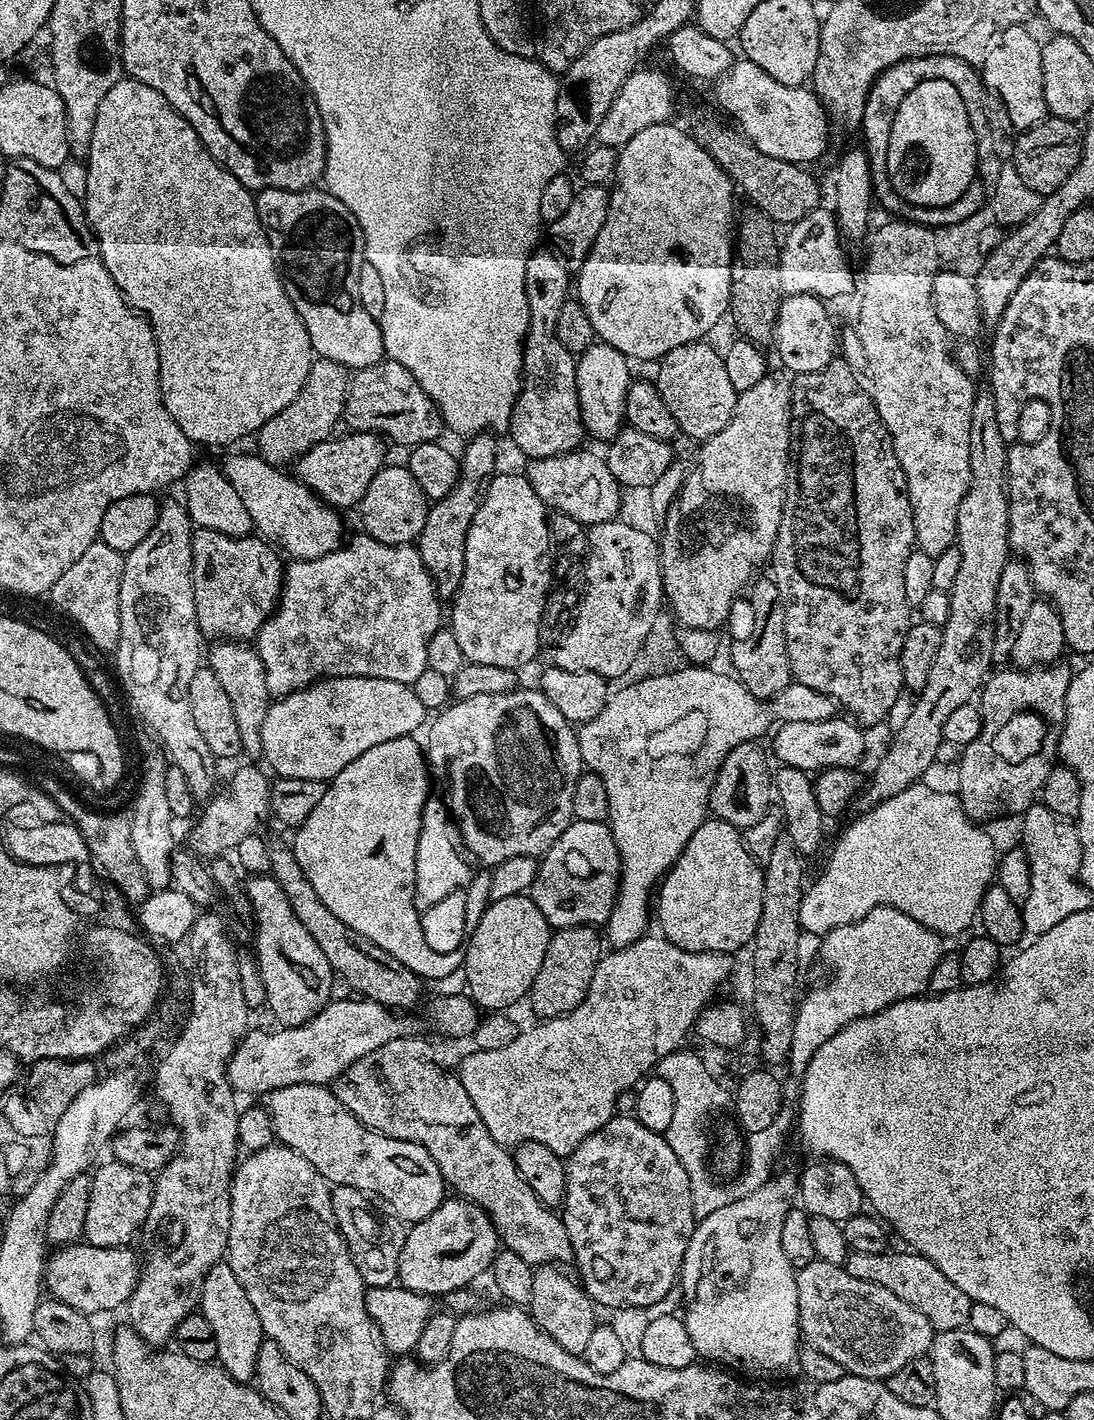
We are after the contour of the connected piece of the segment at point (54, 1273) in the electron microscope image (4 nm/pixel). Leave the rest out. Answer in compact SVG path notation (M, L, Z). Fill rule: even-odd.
M87 1242L57 1247L56 1253L52 1252L47 1257L43 1287L51 1299L66 1302L66 1306L74 1306L74 1310L83 1312L89 1318L96 1318L99 1312L123 1309L140 1277L141 1261L130 1249L128 1246L103 1248Z

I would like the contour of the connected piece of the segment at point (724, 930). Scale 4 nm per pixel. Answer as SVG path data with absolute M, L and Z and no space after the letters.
M706 818L698 826L698 830L694 830L694 834L686 842L686 846L682 850L682 854L678 858L678 862L674 862L674 866L668 871L667 876L660 881L658 885L658 895L654 900L654 916L660 919L659 931L665 940L674 942L674 946L685 948L691 952L727 952L736 954L739 948L747 949L758 930L758 918L762 918L762 886L764 885L764 869L761 861L755 860L746 850L744 838L741 829L730 826L730 822L725 820L717 820L715 818Z

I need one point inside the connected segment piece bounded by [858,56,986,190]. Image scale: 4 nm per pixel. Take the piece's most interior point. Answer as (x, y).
(886, 93)

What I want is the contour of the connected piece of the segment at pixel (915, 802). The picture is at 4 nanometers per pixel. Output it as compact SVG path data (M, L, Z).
M927 783L911 784L906 790L902 790L902 794L894 794L894 798L890 798L886 802L876 805L875 808L867 809L840 837L836 840L836 845L832 848L832 853L828 856L828 862L824 866L824 873L817 878L816 881L809 883L804 889L804 897L800 903L800 927L805 933L817 932L823 934L834 930L838 926L846 926L850 922L858 922L862 918L866 918L866 914L870 914L870 910L874 910L878 906L890 906L902 910L902 914L910 914L910 918L914 918L914 922L922 922L922 926L926 926L935 932L941 938L947 936L963 937L971 924L975 925L978 920L980 903L984 897L984 892L993 883L996 866L998 863L998 847L992 841L992 836L988 832L983 832L981 825L977 821L972 820L964 812L964 807L960 805L959 795L955 791L939 792L936 788L927 788Z

